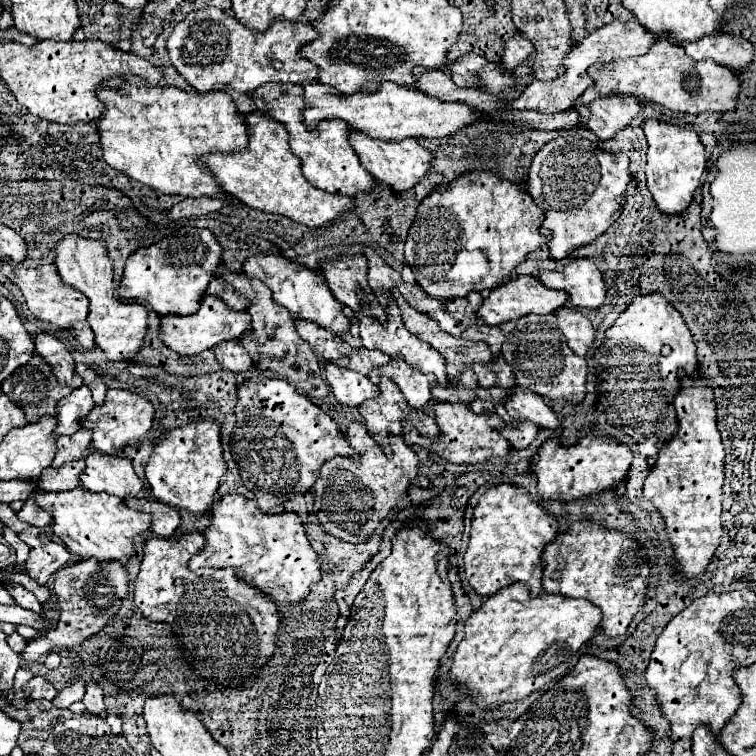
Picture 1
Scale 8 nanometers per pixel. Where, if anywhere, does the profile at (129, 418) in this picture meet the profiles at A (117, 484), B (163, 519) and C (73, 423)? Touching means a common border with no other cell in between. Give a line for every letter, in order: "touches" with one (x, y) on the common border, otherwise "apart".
A: touches (105, 453)
B: apart
C: touches (86, 416)

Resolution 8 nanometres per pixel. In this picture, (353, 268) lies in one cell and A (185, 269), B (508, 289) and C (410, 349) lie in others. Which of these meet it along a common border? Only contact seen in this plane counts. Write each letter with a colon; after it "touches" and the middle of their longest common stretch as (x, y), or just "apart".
A: apart
B: apart
C: touches (373, 316)

